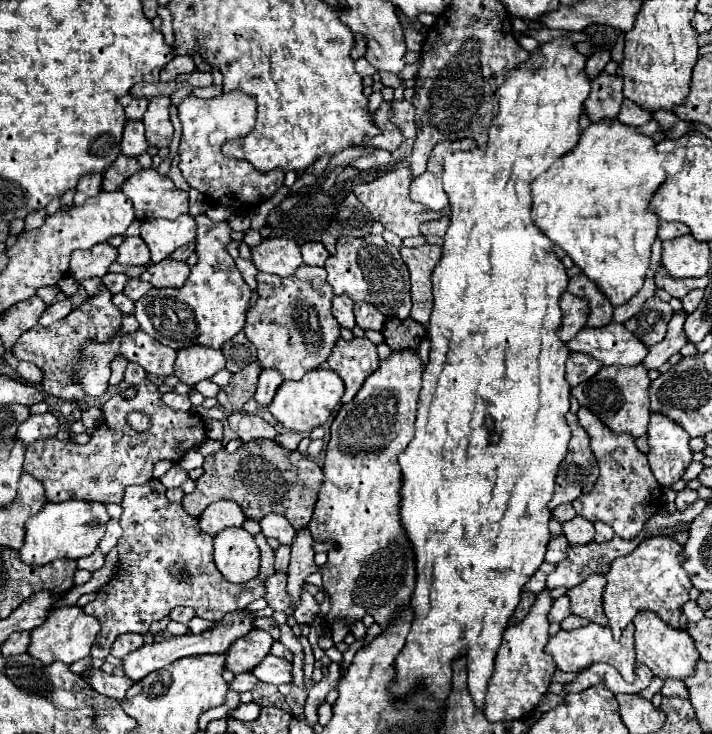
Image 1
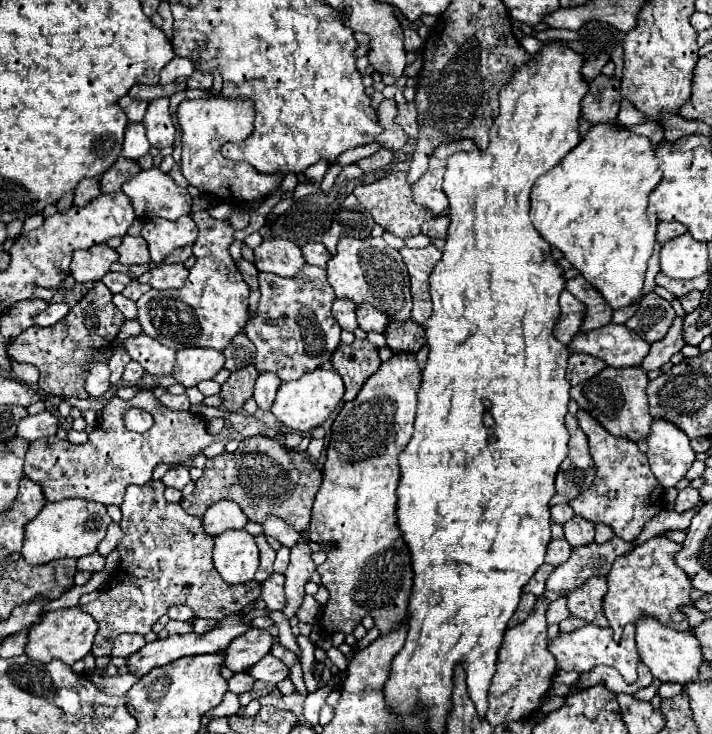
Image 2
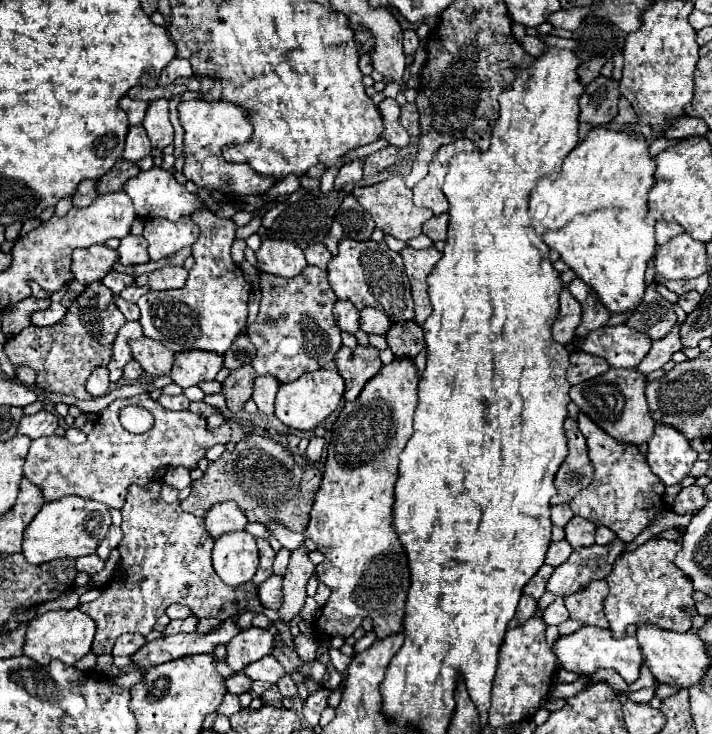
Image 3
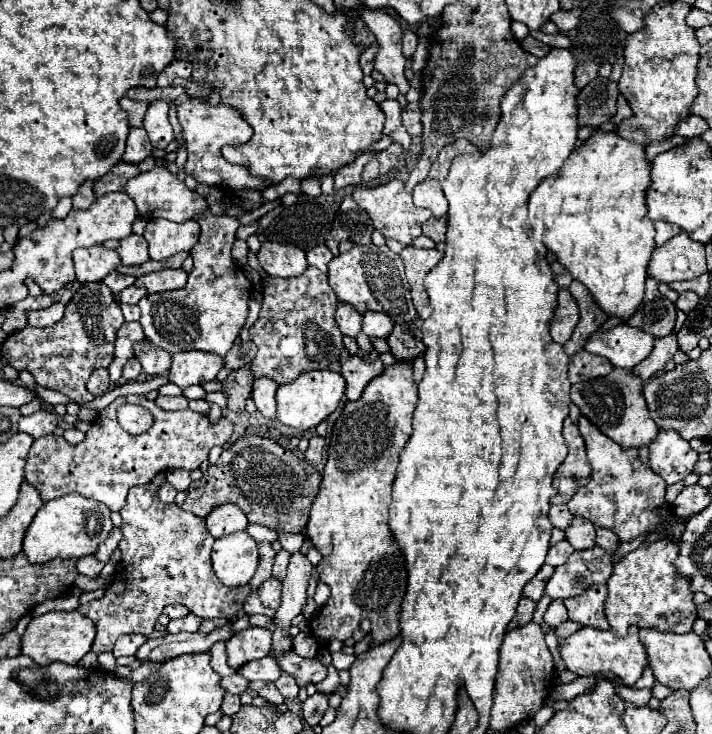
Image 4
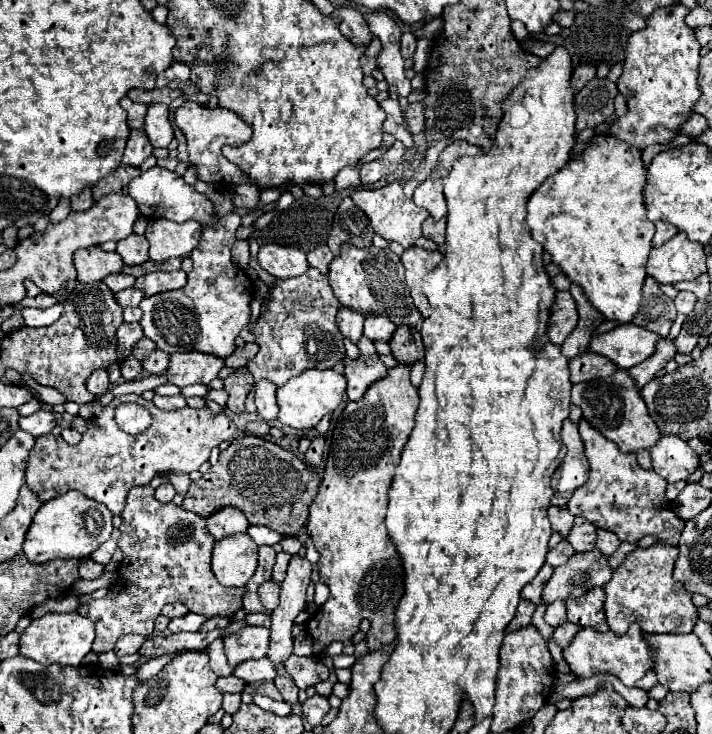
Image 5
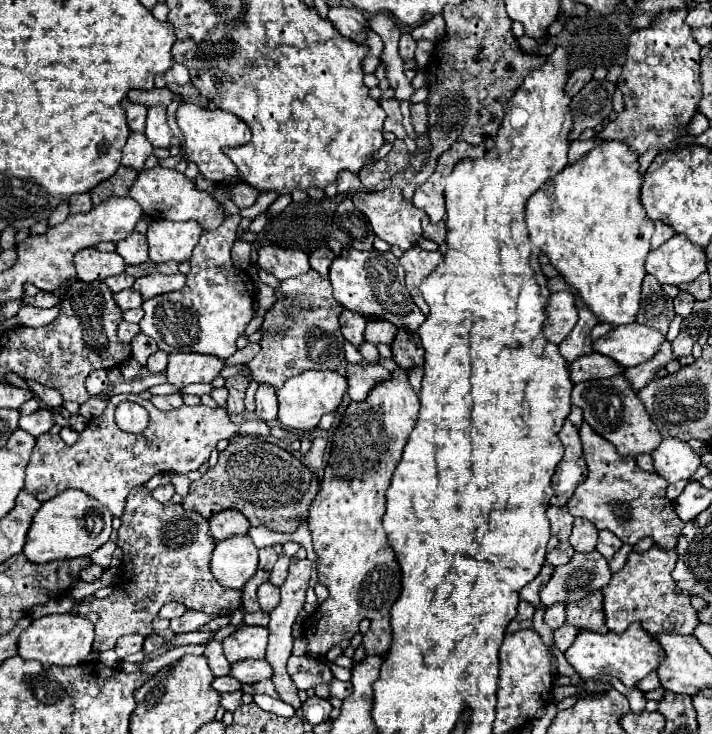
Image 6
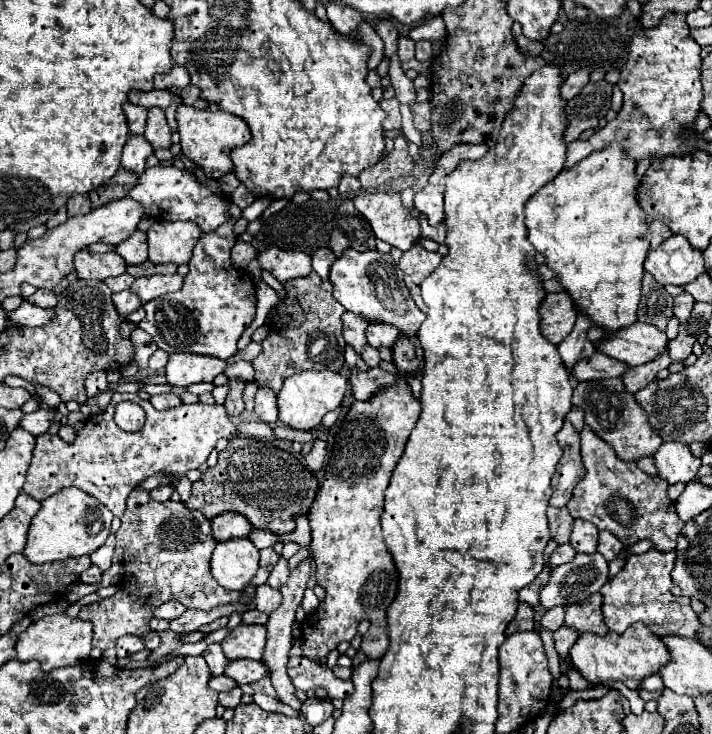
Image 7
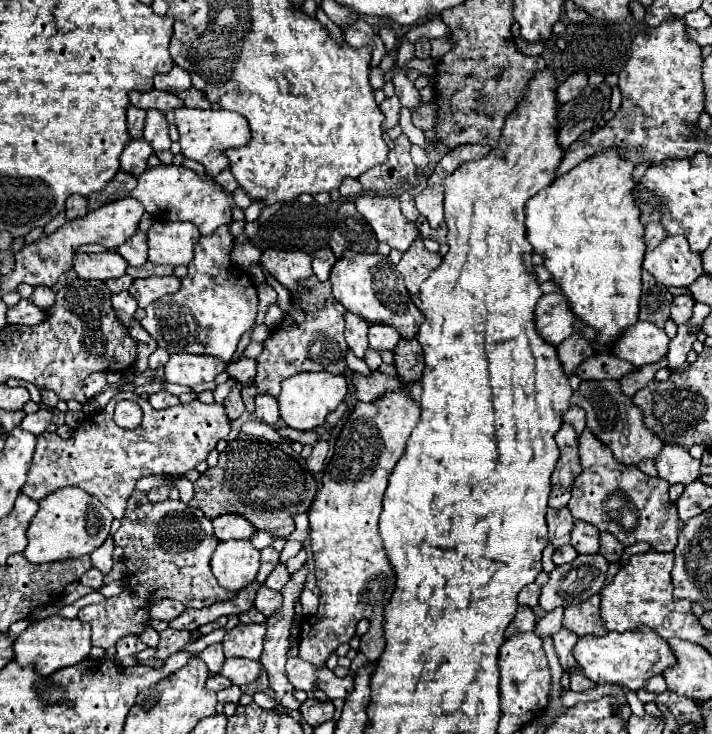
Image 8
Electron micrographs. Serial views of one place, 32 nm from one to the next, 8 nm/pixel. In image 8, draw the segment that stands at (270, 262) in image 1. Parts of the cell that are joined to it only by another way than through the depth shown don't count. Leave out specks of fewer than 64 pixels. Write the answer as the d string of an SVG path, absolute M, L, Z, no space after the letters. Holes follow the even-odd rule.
M270 248L262 252L260 264L288 290L296 290L298 280L312 276L312 256L308 256L306 252L284 252Z

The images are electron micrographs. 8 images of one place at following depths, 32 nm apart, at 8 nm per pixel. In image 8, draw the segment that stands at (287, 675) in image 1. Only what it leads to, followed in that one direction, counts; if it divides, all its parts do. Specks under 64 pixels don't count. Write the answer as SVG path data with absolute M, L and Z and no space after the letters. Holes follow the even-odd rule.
M226 658L220 674L230 678L236 686L244 686L254 682L262 674L262 664L246 658Z

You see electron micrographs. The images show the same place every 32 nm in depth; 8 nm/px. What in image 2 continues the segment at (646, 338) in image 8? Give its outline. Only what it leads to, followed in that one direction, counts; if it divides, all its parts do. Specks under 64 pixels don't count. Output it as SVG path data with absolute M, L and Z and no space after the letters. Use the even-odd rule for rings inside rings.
M608 324L592 332L578 332L568 344L570 352L584 352L606 362L606 366L640 366L648 354L648 342L624 324Z

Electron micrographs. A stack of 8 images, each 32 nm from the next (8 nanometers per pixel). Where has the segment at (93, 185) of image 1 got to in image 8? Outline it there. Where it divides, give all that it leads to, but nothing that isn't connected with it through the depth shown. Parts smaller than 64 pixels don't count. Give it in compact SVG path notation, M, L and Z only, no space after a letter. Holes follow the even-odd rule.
M70 196L66 200L66 218L72 220L76 216L84 216L88 212L88 200L84 196Z

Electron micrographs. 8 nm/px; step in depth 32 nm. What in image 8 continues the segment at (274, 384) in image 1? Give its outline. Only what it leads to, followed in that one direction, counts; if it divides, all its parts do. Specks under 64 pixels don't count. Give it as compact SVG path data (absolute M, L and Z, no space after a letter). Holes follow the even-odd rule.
M258 394L256 396L256 410L254 414L258 416L258 420L270 424L270 426L276 426L280 424L280 412L278 412L278 402L274 396L268 396L268 394Z

